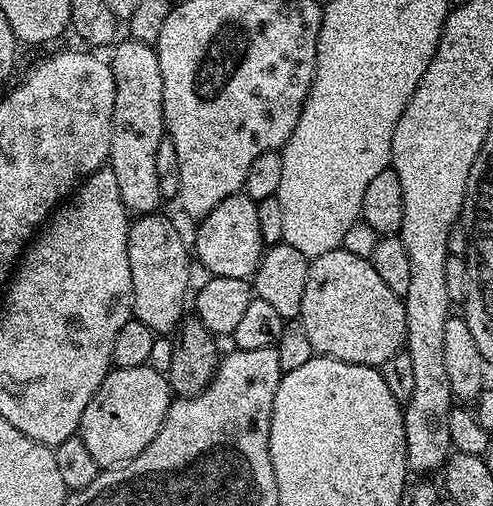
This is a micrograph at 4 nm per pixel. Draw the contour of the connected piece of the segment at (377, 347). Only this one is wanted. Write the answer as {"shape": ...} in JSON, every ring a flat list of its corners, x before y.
{"shape":[[337,249,333,252,325,252,325,256,317,256,309,261,309,280,305,280,305,297,301,299,301,312,298,321,303,327,305,336,309,336,309,344,312,351,316,355,324,358,336,358,342,362,349,364,357,364,358,366,373,366,382,368,385,360,389,360,393,355,400,353,404,349,407,341,407,313,403,307,403,298,398,294,394,294,388,286,381,281,381,276,377,276,377,268,373,268,373,264,366,258,361,256,353,256,353,252,345,249]]}

